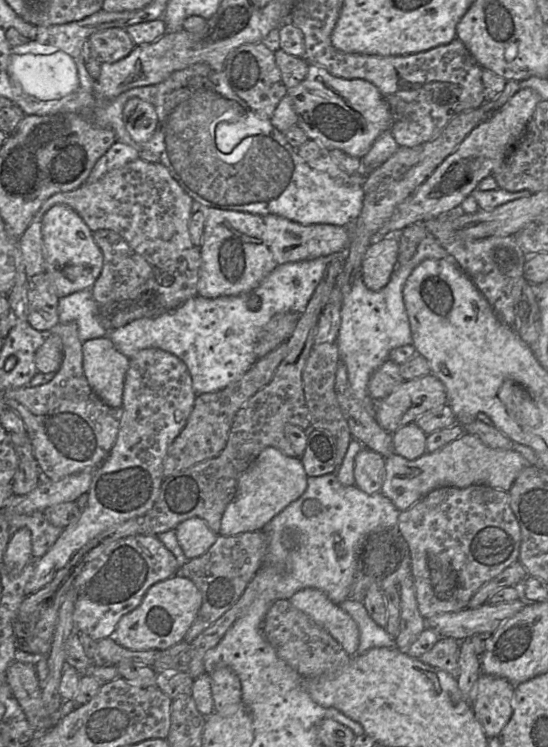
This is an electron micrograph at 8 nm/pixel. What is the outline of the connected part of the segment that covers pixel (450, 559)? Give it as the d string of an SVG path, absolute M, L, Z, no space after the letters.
M471 485L465 488L454 486L437 487L417 501L412 507L400 512L396 529L409 551L418 610L425 619L437 614L457 612L467 608L470 599L484 584L519 560L521 531L517 518L510 507L508 491L486 485Z

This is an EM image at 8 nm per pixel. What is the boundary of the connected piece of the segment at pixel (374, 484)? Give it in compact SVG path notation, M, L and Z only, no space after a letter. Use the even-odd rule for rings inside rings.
M363 447L354 461L355 485L367 494L380 492L385 478L385 457Z

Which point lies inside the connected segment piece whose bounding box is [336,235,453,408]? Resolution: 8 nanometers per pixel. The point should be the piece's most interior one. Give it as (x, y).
(373, 323)

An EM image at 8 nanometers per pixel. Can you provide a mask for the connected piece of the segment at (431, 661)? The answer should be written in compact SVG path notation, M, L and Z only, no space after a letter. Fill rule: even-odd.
M441 637L433 648L418 659L428 665L444 670L457 679L459 675L460 641L450 637Z

